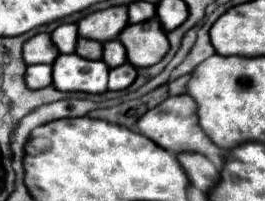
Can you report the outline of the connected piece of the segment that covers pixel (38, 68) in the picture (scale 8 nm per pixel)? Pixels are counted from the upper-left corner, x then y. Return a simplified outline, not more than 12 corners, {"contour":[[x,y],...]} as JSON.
{"contour":[[28,65],[26,85],[52,85],[52,65]]}

